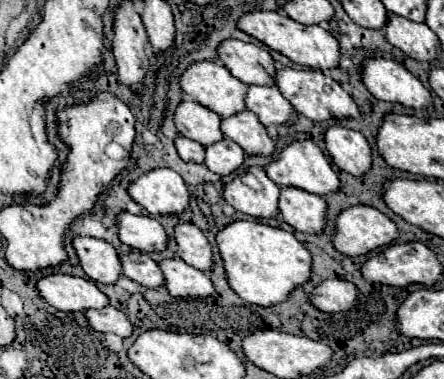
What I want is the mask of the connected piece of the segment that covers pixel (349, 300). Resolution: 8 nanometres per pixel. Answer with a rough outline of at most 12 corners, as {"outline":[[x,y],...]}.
{"outline":[[325,280],[311,304],[323,312],[347,312],[359,288],[347,280]]}

